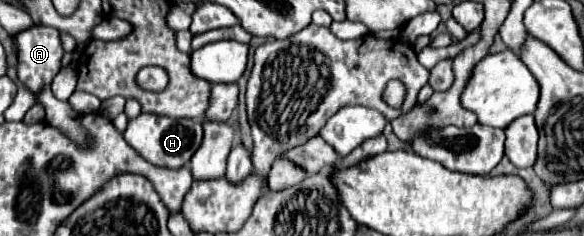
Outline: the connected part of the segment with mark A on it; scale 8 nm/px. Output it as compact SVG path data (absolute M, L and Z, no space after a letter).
M30 27L16 35L18 45L18 79L34 91L42 85L52 83L60 71L60 33L54 27Z

